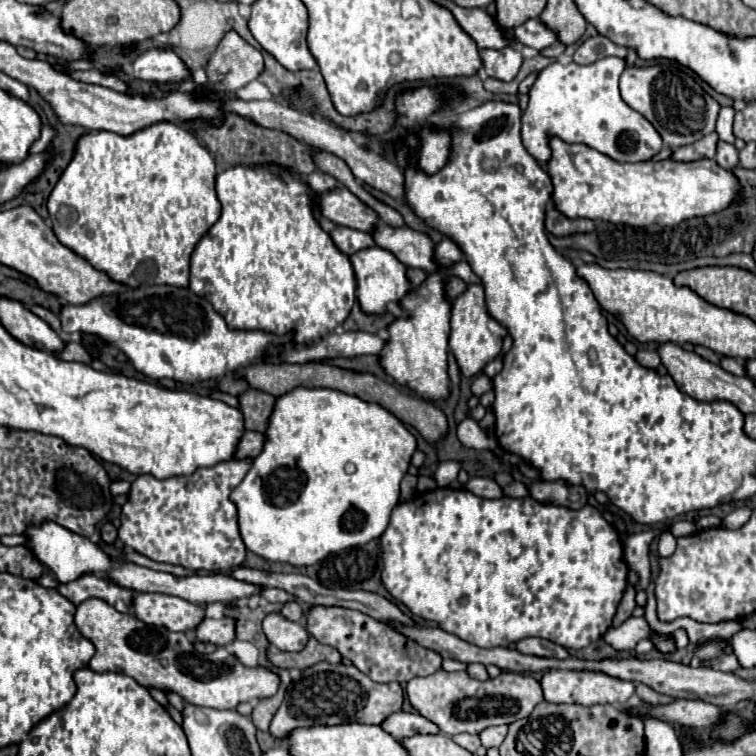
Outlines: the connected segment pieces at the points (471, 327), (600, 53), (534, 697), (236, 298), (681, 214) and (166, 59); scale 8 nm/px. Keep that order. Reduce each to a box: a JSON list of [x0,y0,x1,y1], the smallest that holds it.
[[450,285,506,377],[574,35,628,65],[406,669,544,735],[190,167,356,347],[546,139,742,227],[130,47,190,83]]

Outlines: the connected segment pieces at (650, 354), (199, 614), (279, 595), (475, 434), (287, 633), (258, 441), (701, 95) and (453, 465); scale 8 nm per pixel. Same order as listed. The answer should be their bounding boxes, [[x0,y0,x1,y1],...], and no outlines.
[[636,349,660,369],[132,593,204,631],[260,587,294,603],[458,419,496,449],[262,613,308,651],[236,431,264,457],[620,65,720,149],[434,461,462,487]]

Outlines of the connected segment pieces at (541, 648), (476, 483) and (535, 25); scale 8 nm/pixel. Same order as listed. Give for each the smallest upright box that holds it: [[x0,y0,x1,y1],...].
[[516,637,570,659],[462,477,502,499],[514,19,558,51]]

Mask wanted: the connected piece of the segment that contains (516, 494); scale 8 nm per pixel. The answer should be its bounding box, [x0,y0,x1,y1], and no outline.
[503,481,528,498]

